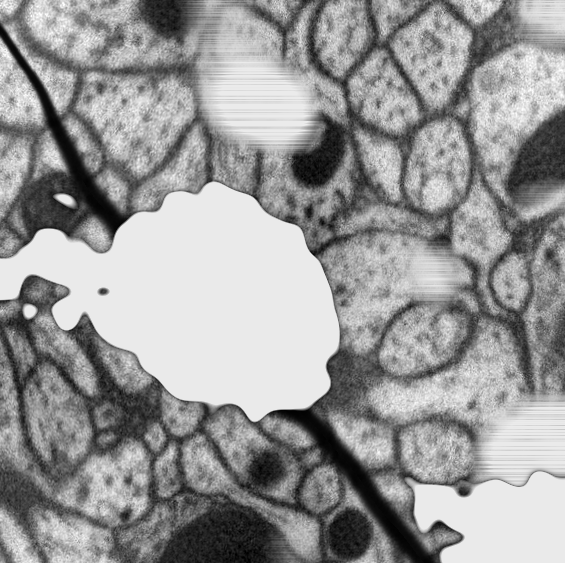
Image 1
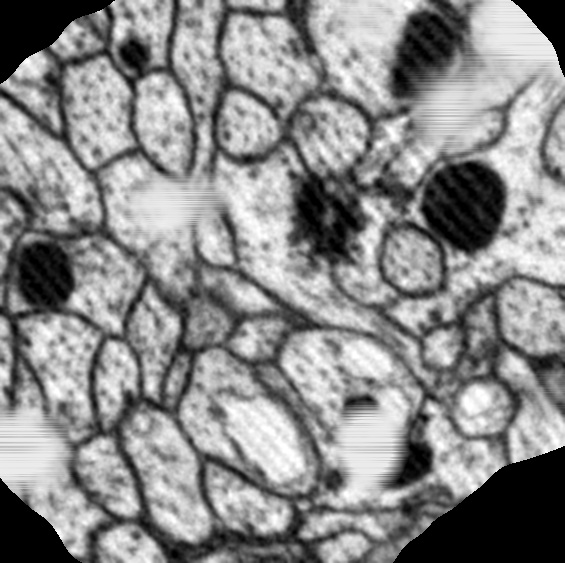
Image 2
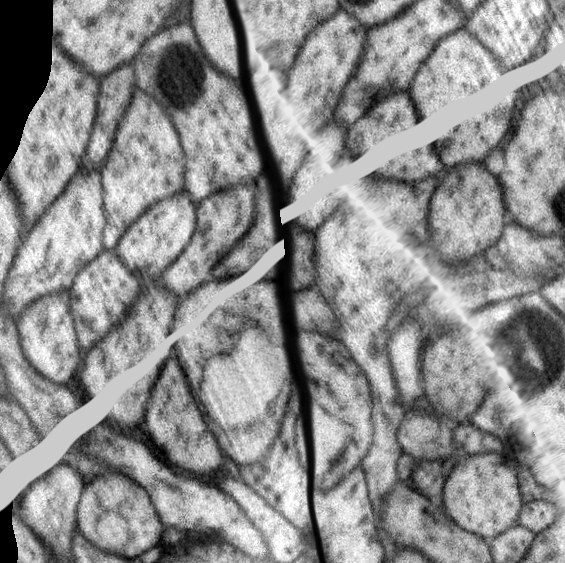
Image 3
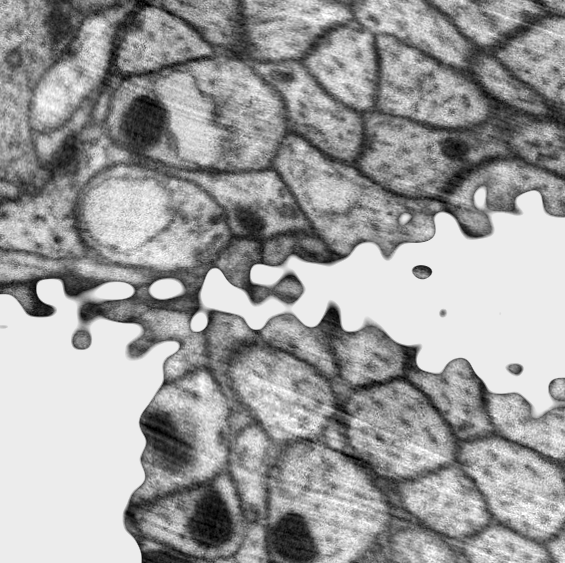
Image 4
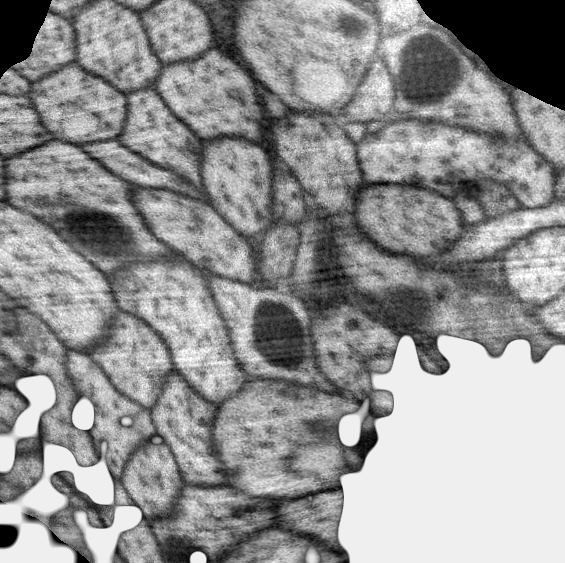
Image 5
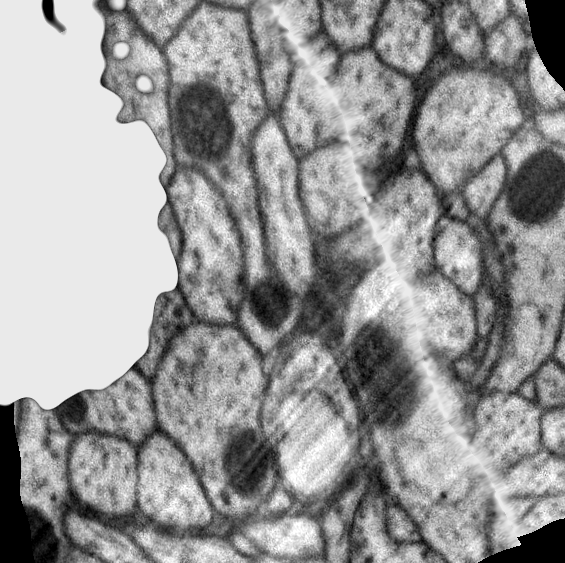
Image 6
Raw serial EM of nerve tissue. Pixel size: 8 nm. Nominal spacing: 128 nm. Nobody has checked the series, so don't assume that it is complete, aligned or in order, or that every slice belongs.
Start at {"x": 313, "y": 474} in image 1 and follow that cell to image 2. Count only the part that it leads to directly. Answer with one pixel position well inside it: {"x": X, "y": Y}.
{"x": 481, "y": 407}

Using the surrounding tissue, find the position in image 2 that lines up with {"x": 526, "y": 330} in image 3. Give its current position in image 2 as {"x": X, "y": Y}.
{"x": 450, "y": 191}

